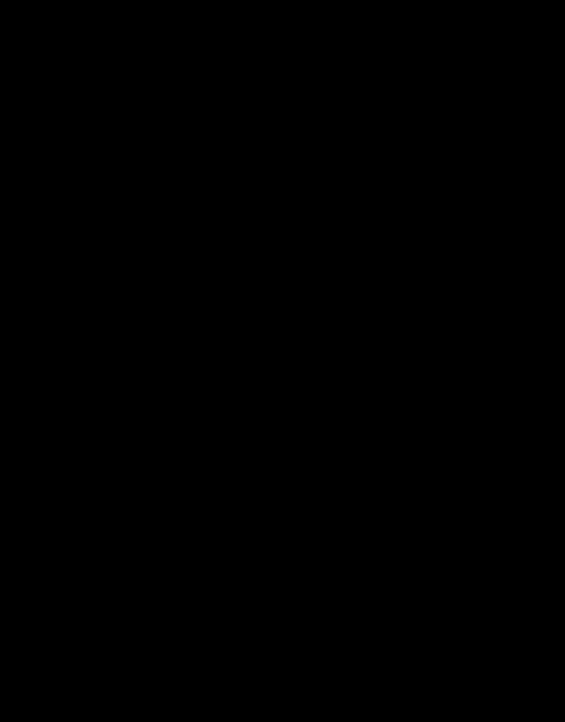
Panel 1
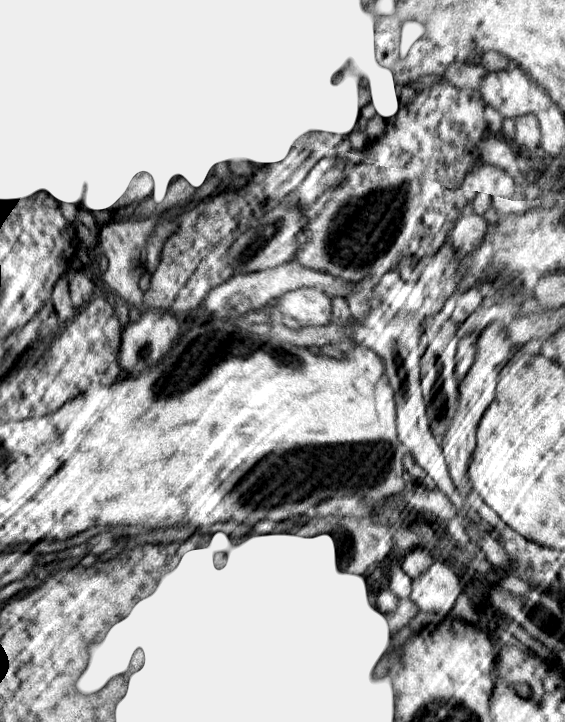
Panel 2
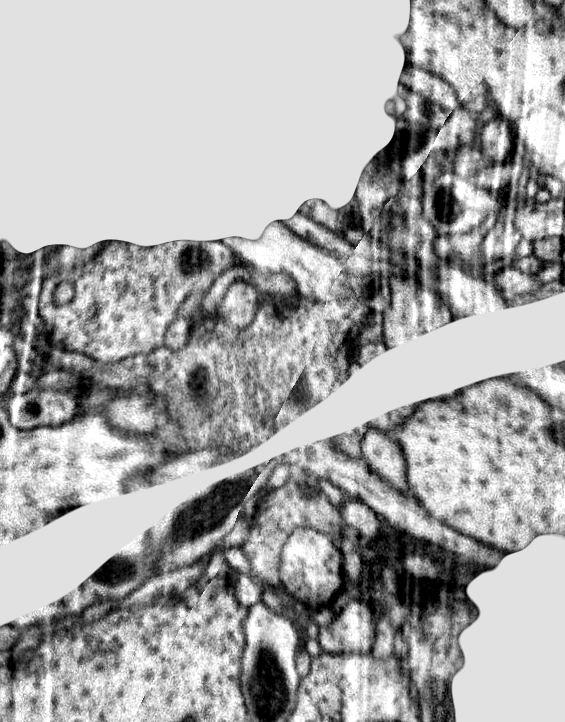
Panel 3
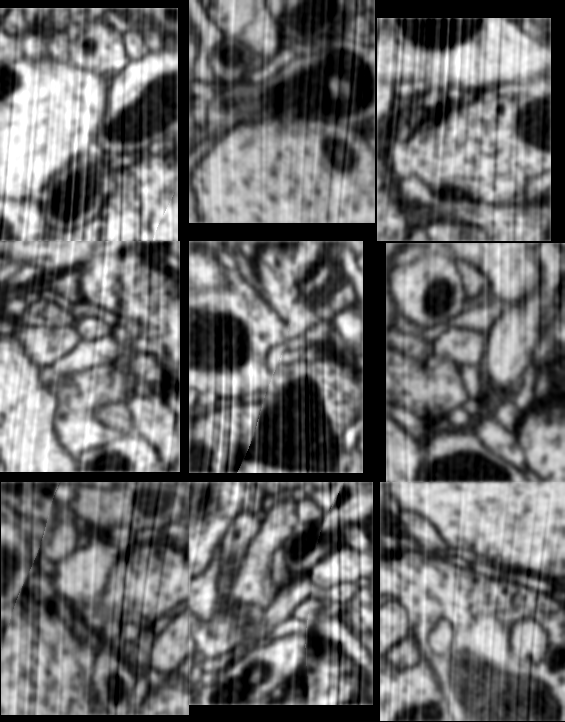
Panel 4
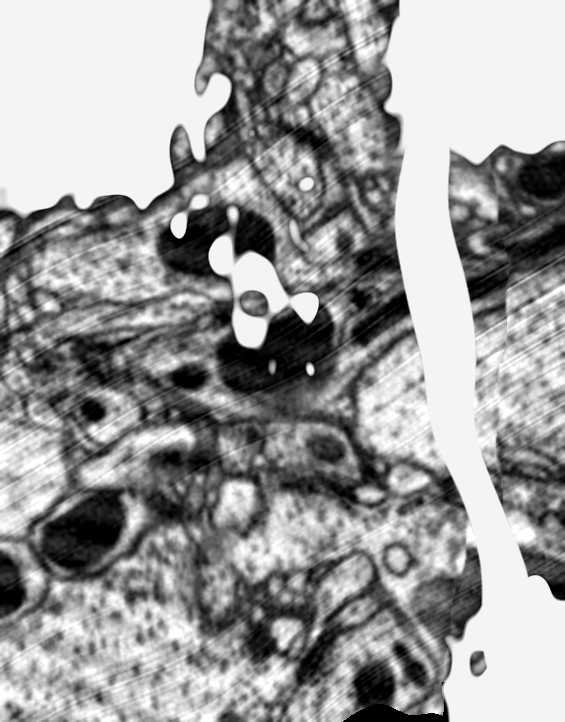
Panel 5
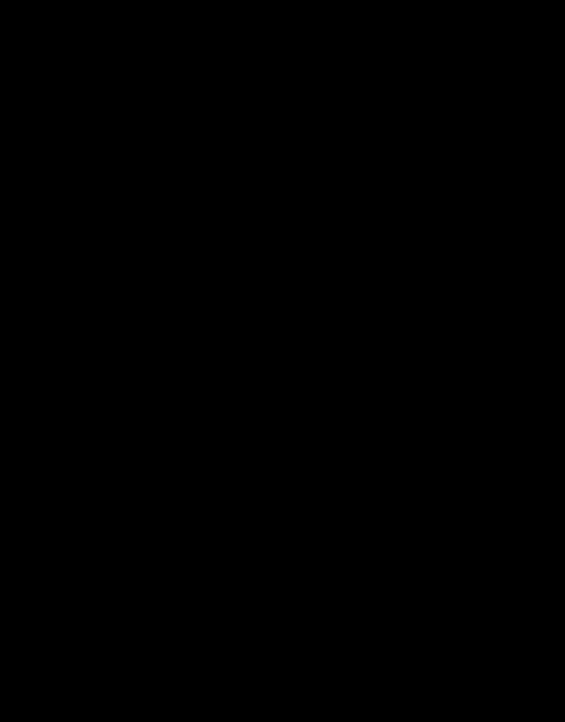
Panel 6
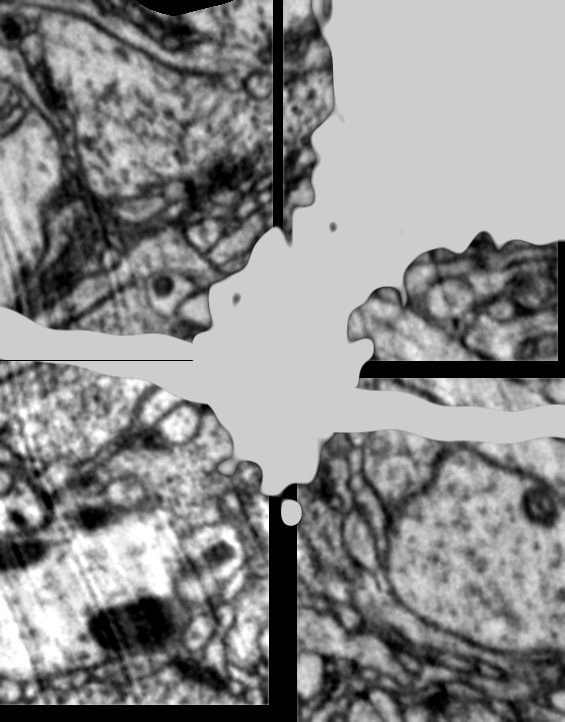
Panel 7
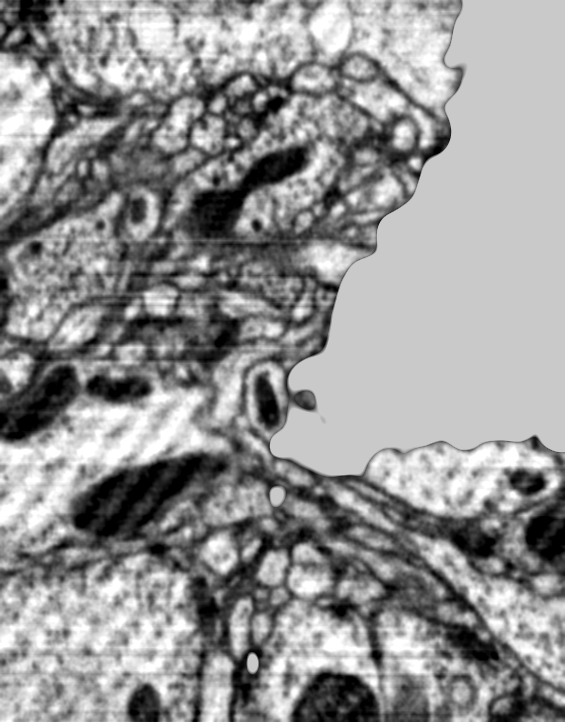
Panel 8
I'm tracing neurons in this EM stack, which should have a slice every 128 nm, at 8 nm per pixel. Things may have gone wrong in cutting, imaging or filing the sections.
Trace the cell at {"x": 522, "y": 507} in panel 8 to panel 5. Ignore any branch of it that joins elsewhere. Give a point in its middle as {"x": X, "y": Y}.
{"x": 550, "y": 352}

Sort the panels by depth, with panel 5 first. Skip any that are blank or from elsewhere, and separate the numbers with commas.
5, 4, 3, 7, 8, 2

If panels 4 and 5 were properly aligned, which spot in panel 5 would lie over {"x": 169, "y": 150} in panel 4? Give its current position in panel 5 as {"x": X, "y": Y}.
{"x": 176, "y": 508}

